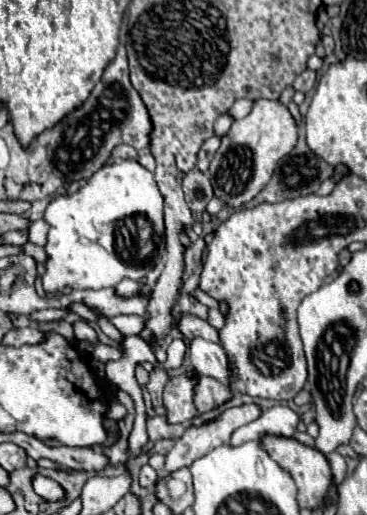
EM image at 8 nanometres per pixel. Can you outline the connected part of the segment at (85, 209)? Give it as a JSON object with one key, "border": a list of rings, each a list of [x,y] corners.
{"border":[[[123,159],[115,161],[111,165],[103,165],[79,191],[71,195],[61,195],[53,199],[45,211],[45,221],[49,223],[49,241],[45,245],[45,251],[49,255],[45,267],[47,273],[43,275],[43,287],[47,293],[61,291],[65,287],[71,289],[103,289],[103,287],[115,287],[123,277],[141,281],[145,277],[145,267],[135,267],[125,263],[117,251],[115,251],[115,237],[113,237],[113,223],[125,217],[133,215],[145,215],[155,233],[161,237],[163,227],[163,195],[157,189],[155,177],[151,171],[147,171],[143,165],[139,165],[135,159]]]}

